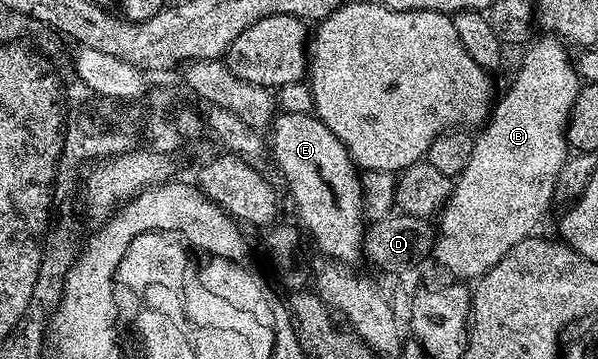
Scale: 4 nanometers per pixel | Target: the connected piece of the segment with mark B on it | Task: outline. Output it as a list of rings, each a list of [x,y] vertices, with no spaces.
[[[542,36],[546,38],[535,37],[533,41],[525,47],[526,55],[522,58],[522,63],[518,66],[518,71],[514,74],[514,79],[510,82],[510,87],[506,90],[506,95],[499,97],[492,107],[492,113],[486,119],[484,125],[477,131],[478,139],[473,139],[470,146],[470,155],[466,161],[466,167],[457,175],[450,191],[450,199],[440,211],[440,217],[436,222],[436,237],[432,253],[433,260],[439,262],[450,274],[455,274],[458,280],[477,280],[484,277],[494,265],[502,259],[516,244],[520,244],[525,238],[531,237],[534,230],[542,222],[542,217],[546,214],[546,209],[555,201],[554,189],[556,188],[557,178],[560,176],[560,170],[568,159],[568,127],[570,125],[570,113],[574,107],[574,101],[580,89],[580,75],[575,59],[570,58],[571,51],[559,39],[553,36]]]

